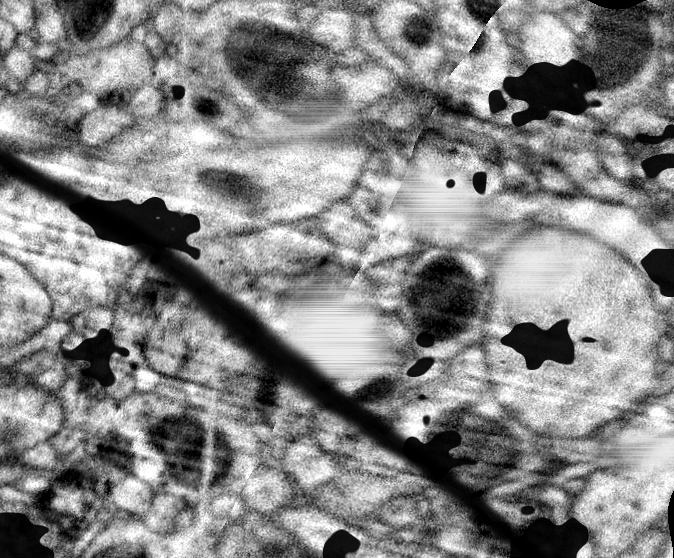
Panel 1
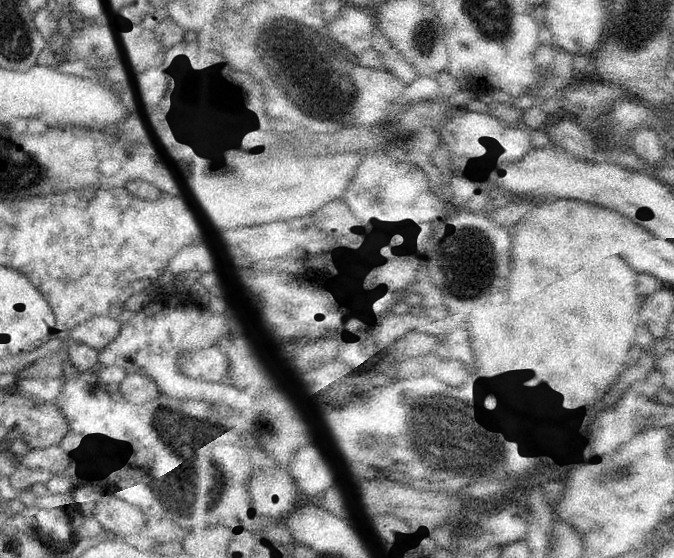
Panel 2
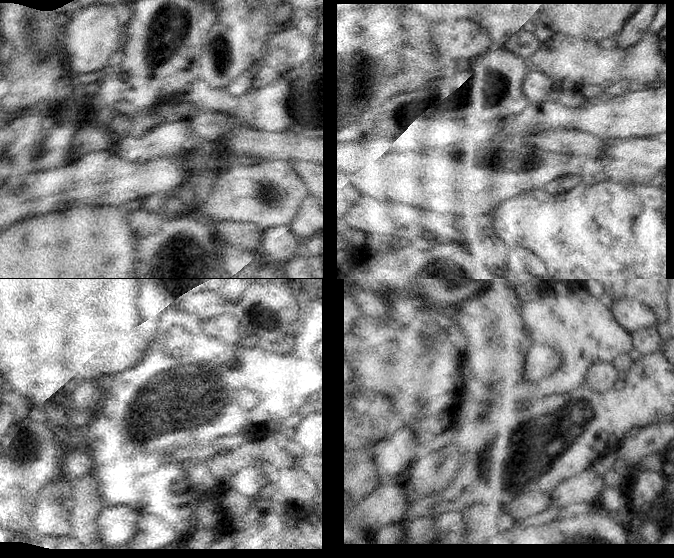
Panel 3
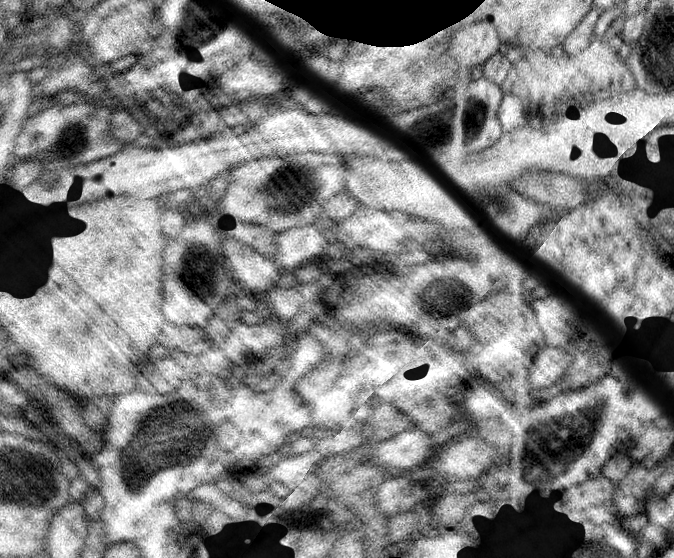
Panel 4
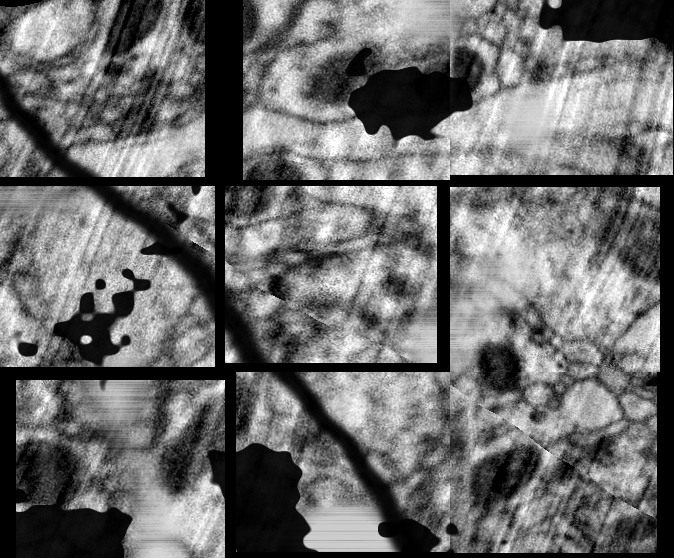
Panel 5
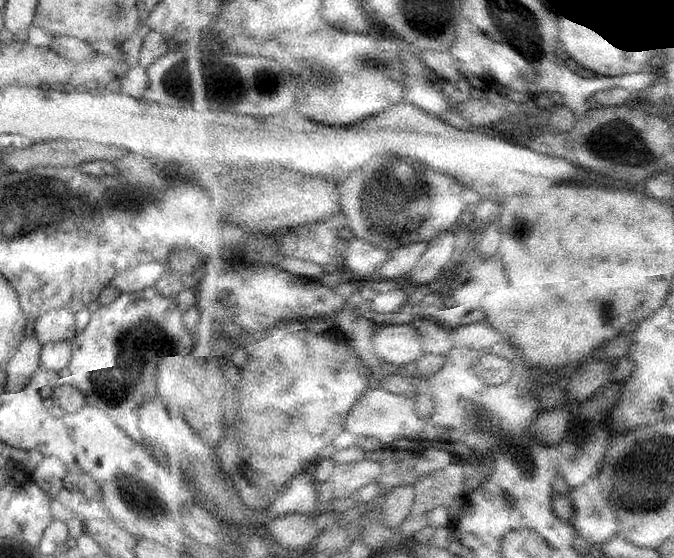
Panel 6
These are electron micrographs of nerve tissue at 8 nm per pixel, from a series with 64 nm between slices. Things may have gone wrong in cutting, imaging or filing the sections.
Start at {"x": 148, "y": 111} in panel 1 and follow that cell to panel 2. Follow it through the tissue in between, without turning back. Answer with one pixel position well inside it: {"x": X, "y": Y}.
{"x": 150, "y": 86}

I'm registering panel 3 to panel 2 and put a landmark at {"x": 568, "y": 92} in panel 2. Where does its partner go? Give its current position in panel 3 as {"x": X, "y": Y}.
{"x": 91, "y": 106}

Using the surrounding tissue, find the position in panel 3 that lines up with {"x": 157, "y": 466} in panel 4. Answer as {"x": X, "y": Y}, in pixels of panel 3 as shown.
{"x": 163, "y": 428}

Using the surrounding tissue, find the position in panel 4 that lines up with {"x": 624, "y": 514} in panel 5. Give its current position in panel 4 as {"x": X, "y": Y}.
{"x": 672, "y": 506}

